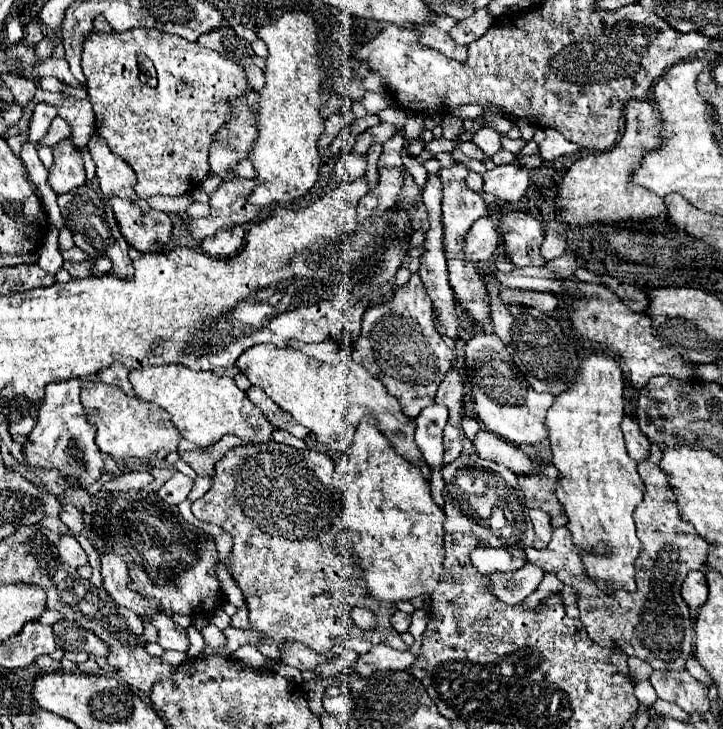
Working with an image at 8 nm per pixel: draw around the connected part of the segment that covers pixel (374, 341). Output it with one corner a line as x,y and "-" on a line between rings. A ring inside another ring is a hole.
411,274
409,282
403,288
395,290
395,294
389,302
377,302
365,310
363,322
361,322
361,336
355,344
355,352
351,354
351,358
357,364
361,364
363,368
367,368
373,378
383,382
387,392
401,402
405,416
417,418
425,406
433,404
435,392
437,392
441,380
453,366
453,352
449,350
449,346
443,342
443,338
439,336
439,332
433,326
431,302
429,302
429,296
425,294
425,286
423,286
419,274

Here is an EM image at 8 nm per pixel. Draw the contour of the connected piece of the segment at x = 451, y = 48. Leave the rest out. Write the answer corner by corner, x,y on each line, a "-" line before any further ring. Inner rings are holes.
431,24
415,26
415,30
419,32
421,44
425,44
429,48
435,48
441,54
445,54
447,58
453,58
457,62
465,62
467,60
467,48
455,46
455,42
451,40
451,36
447,32
441,32
435,26
431,26

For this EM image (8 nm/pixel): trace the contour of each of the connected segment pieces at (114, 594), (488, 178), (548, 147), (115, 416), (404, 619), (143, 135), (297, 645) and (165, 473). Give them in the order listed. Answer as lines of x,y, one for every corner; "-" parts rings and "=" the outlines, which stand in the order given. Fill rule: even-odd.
99,552
99,556
101,556
103,588
107,590
107,594
119,606
125,606
125,608
133,610
139,616
143,616
143,614
157,614
159,612
159,602
157,600
143,598
141,594
137,594
137,592
127,588
129,574
127,574
125,562
119,556
115,556
113,552
=
517,164
497,166
483,174
483,190
503,202
519,202
529,188
529,178
529,170
523,170
=
537,128
533,140
539,146
537,156
541,160
555,160
559,156
573,154
573,152
579,152
581,150
577,144
567,142
567,138
561,132
555,132
555,130
541,130
541,128
=
85,380
80,399
85,407
97,410
95,442
101,452
111,454
113,458
151,458
159,454
159,460
163,460
167,458
169,452
177,450
181,434
173,426
171,416
165,414
165,410
153,404
141,402
139,398
131,398
123,394
117,386
111,386
99,380
=
395,610
395,612
391,614
391,626
393,626
399,634
407,632
407,630
409,630
409,624
411,624
411,616
407,616
405,612
=
133,28
127,32
91,32
83,40
81,52
81,68
87,78
89,102
95,112
95,130
105,140
113,154
121,156
137,176
135,192
139,198
149,196
181,196
199,188
199,182
211,172
207,162
211,136
225,124
229,118
229,102
231,96
241,96
249,90
249,84
243,76
243,68
235,62
223,58
215,50
203,48
197,42
189,42
175,34
165,34
159,30
-
137,54
147,54
157,70
157,86
149,88
139,82
137,74
=
283,642
283,650
279,658
285,664
299,668
301,672
311,672
311,668
319,664
319,654
313,654
313,650
309,650
301,642
=
151,468
150,473
154,477
154,482
147,485
144,490
148,493
157,492
163,484
171,478
174,474
174,470
165,468

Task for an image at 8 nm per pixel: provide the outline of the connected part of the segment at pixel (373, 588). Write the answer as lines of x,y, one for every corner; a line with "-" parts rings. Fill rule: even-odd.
371,416
361,418
353,446
335,460
333,482
343,498
345,524
335,544
343,556
347,556
347,546
353,550
363,570
367,596
397,604
433,594
443,576
445,512
433,502
423,472
397,456

